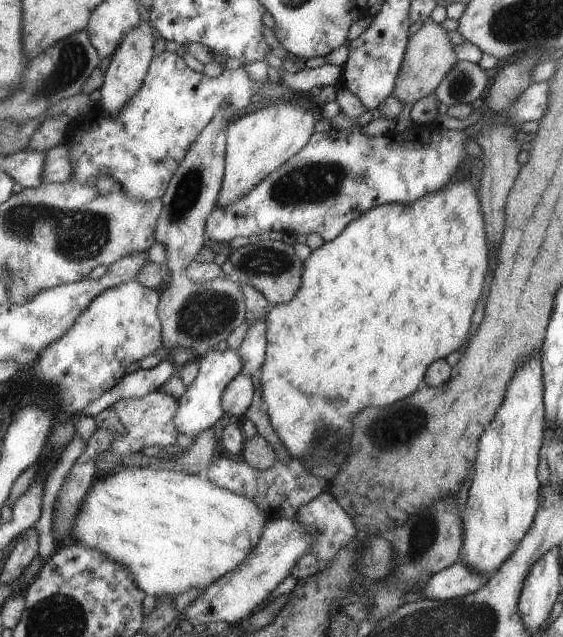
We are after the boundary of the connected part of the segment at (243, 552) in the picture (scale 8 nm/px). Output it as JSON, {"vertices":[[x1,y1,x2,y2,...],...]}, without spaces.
{"vertices":[[137,466,118,468,93,481,70,535,75,543,99,549,111,561,123,565,143,593,176,597,189,589,207,589,219,577,234,572,245,563,250,553,258,547,267,522,266,513,263,513,258,502,230,489,223,489,210,478,190,475,185,471]]}

